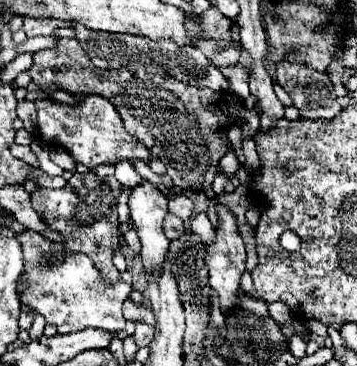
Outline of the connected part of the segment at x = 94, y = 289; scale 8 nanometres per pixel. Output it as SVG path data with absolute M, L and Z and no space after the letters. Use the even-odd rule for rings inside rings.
M36 231L20 233L20 243L24 249L24 271L28 273L28 285L20 293L20 301L34 307L44 319L58 327L58 333L80 331L84 327L98 327L110 333L124 329L126 319L122 317L122 303L132 291L130 285L118 281L114 285L102 285L98 271L92 261L84 255L68 257L66 261L48 263L44 259L46 251L52 251L52 243Z

